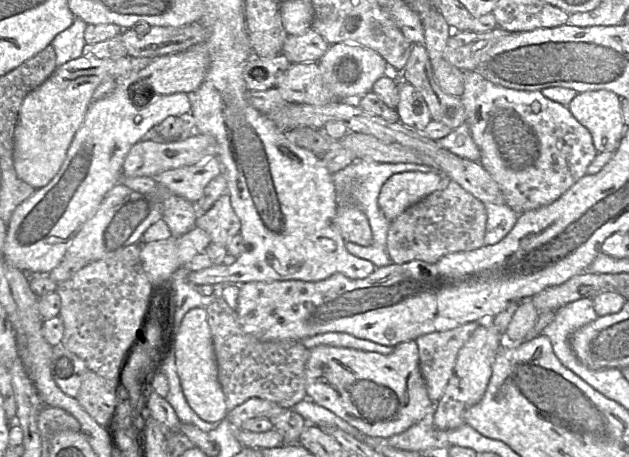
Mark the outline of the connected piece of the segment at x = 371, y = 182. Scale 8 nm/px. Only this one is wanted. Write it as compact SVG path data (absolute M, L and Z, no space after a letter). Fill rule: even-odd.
M356 159L345 168L337 171L332 175L332 180L335 185L337 194L337 204L343 203L347 199L352 198L354 203L366 215L372 234L373 242L369 246L360 246L353 242L345 242L348 252L356 257L366 259L374 264L376 268L388 266L392 264L386 249L387 234L389 231L390 221L385 217L378 205L378 196L382 185L385 181L394 174L408 171L419 171L423 173L438 173L440 172L437 166L416 164L416 163L381 163L370 159Z

